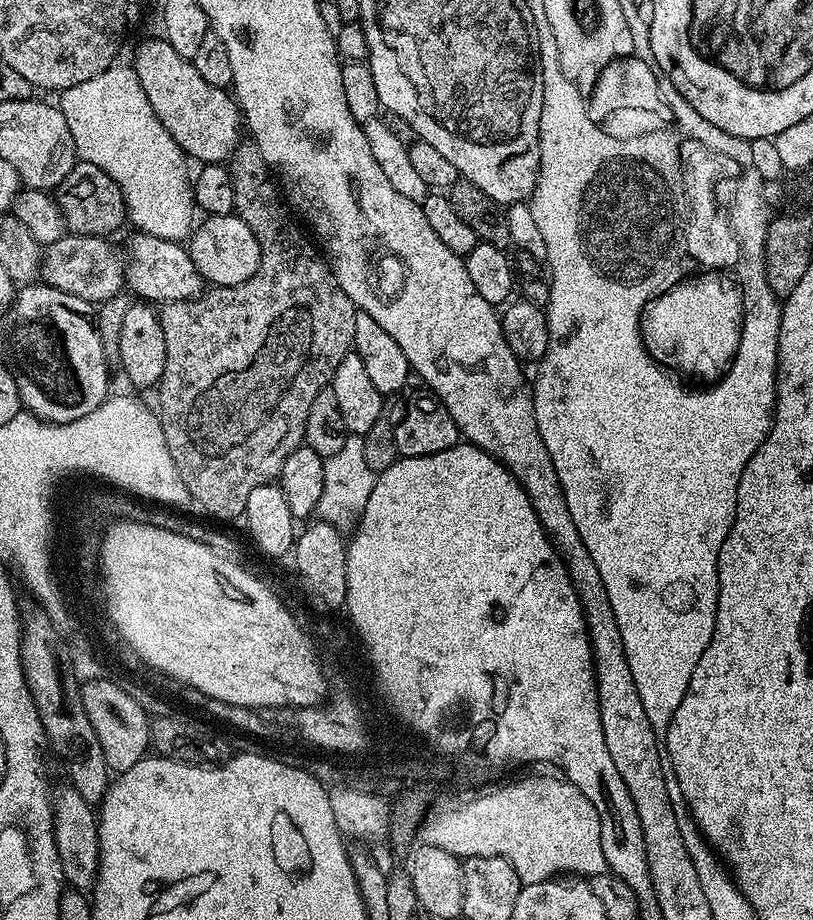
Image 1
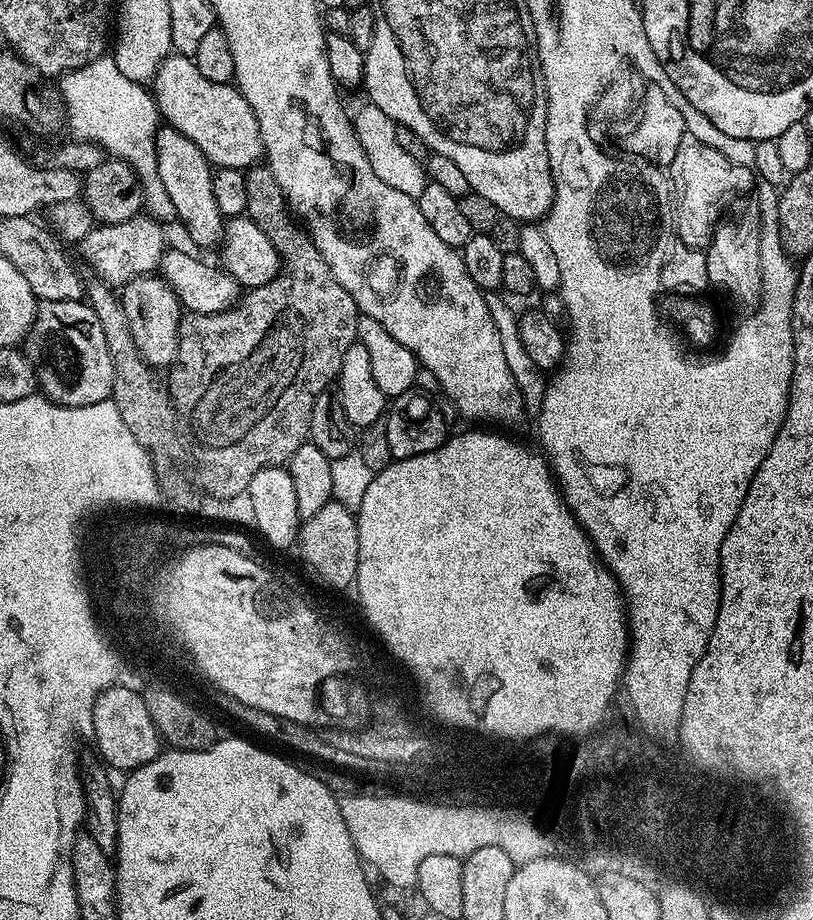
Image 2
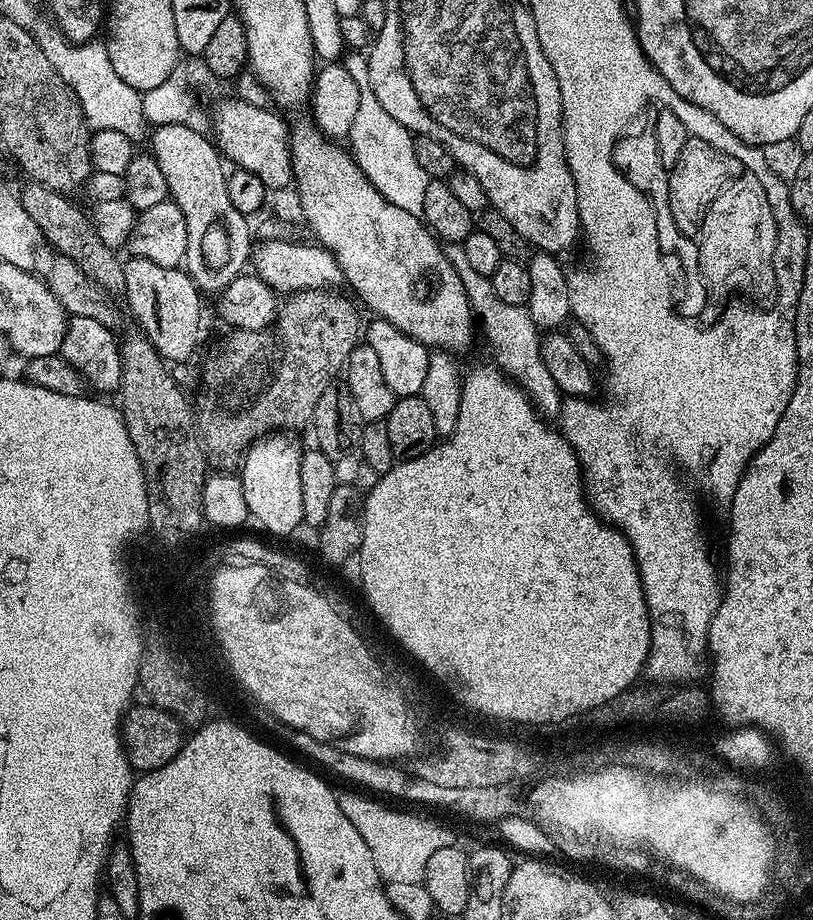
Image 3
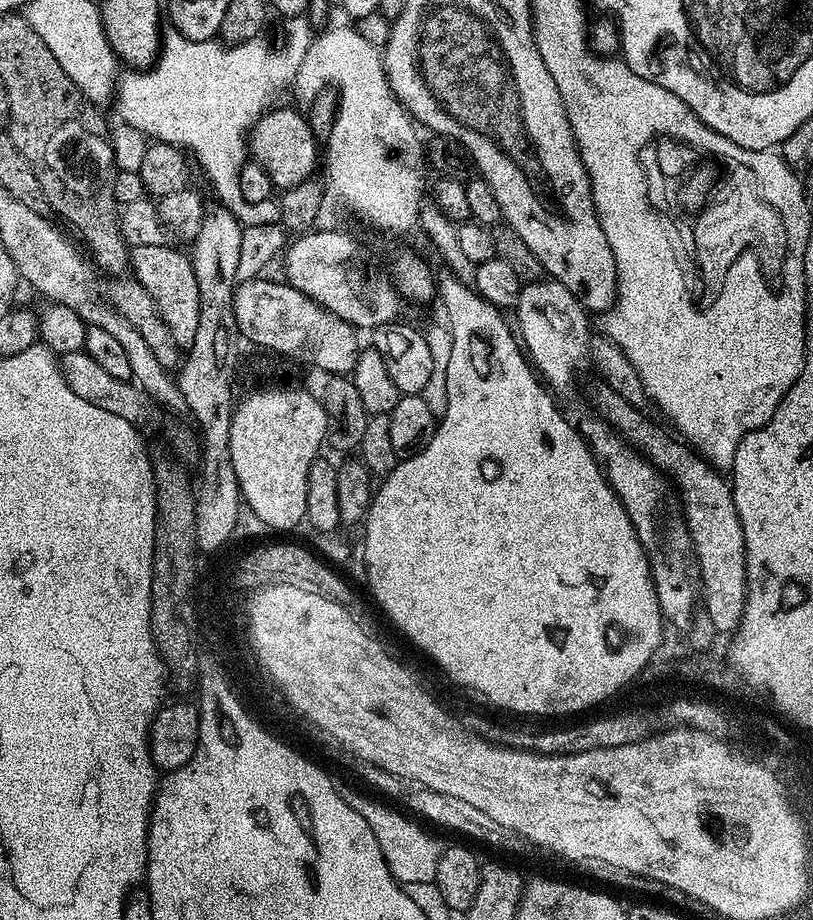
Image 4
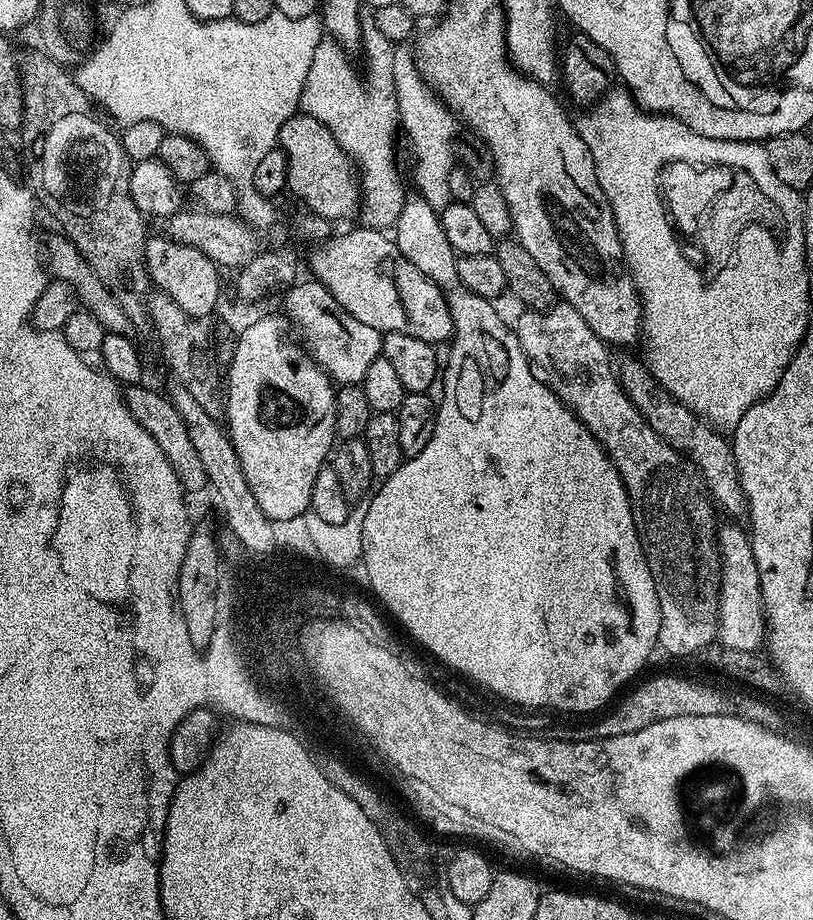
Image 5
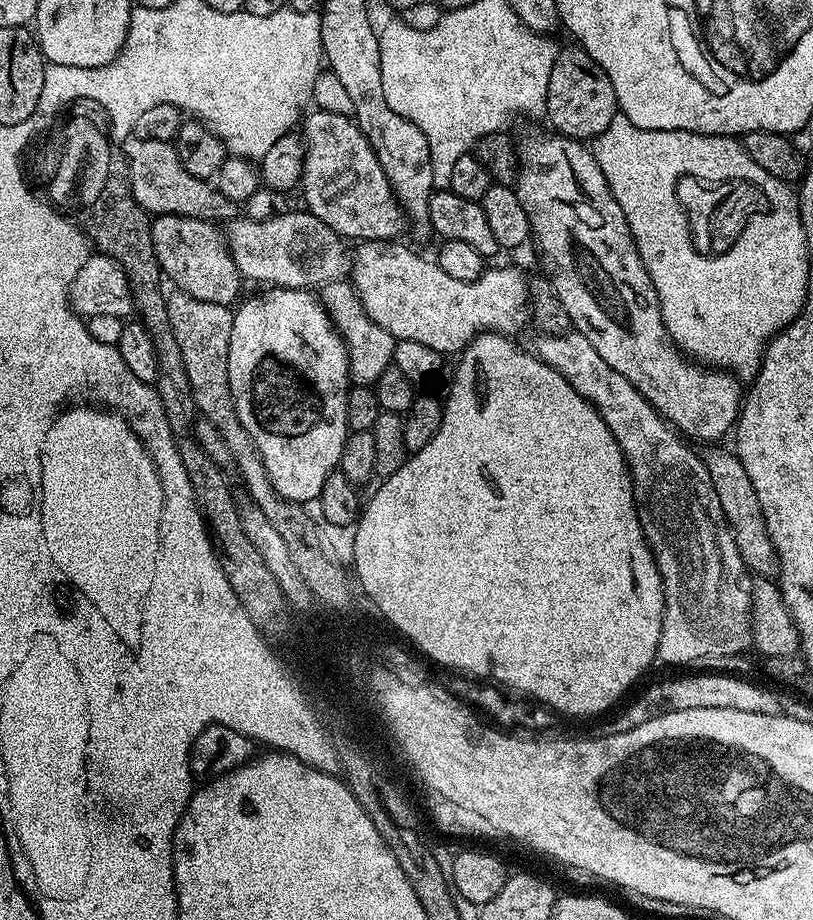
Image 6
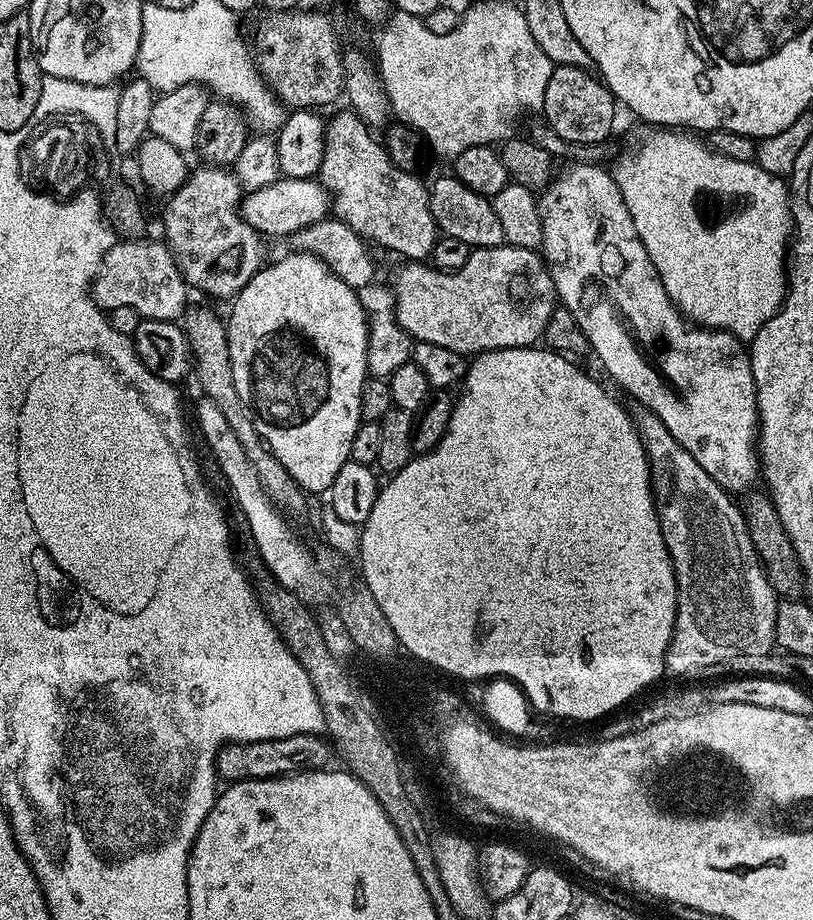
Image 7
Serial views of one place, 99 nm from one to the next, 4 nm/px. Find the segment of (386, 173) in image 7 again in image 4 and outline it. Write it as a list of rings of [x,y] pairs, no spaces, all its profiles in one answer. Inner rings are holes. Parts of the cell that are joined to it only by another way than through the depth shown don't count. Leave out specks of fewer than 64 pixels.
[[[276,106],[265,112],[259,122],[252,127],[252,131],[248,133],[248,150],[251,159],[258,161],[270,174],[273,189],[285,190],[296,187],[314,176],[318,168],[318,154],[316,158],[318,139],[303,111],[295,107],[292,107],[293,109],[280,107]]]

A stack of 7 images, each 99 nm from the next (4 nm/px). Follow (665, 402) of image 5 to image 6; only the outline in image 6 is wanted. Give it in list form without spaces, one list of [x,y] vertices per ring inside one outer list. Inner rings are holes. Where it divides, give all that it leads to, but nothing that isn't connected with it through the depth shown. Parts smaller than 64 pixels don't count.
[[[724,446],[705,447],[708,449],[702,452],[702,459],[710,474],[710,482],[714,482],[718,502],[722,502],[722,514],[726,514],[726,522],[734,534],[734,542],[742,554],[742,562],[753,577],[775,577],[779,573],[780,563],[776,561],[776,548],[770,540],[770,530],[766,530],[766,518],[762,514],[762,502],[758,502],[754,482],[750,482],[750,474],[746,474],[746,466],[742,466],[735,451],[728,449],[727,452],[720,447]]]

